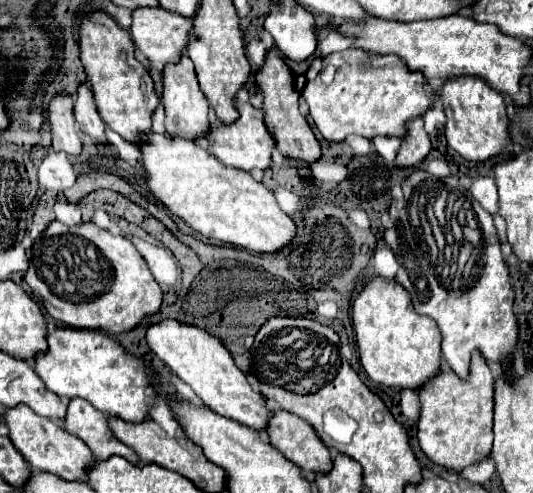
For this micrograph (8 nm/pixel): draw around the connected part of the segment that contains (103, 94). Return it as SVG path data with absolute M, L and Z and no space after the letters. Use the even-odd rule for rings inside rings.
M93 12L85 16L81 24L81 62L93 88L93 98L103 122L117 132L123 140L141 146L145 134L151 132L151 118L159 106L159 98L153 88L153 80L147 68L135 60L135 46L131 34L117 26L117 22L105 12Z

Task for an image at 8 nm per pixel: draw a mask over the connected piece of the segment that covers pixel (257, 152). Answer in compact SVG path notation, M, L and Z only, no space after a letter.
M237 102L237 110L241 114L237 122L233 122L229 126L221 124L219 128L211 128L209 152L215 158L219 158L225 166L231 166L231 168L239 168L245 172L251 172L253 168L267 170L271 166L271 154L275 148L275 138L271 136L269 128L265 126L265 116L261 110L253 108L251 104L243 104L243 102Z

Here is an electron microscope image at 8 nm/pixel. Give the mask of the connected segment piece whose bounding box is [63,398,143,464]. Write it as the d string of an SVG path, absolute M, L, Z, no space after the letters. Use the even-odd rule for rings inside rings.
M71 400L67 408L67 418L63 422L65 430L81 438L97 460L107 460L107 456L127 456L133 464L143 464L141 458L125 444L121 444L109 428L109 416L87 404L85 400Z

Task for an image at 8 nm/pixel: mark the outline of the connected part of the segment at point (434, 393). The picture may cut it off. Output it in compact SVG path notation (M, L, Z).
M473 356L467 382L455 372L441 372L419 390L421 418L417 422L419 446L425 456L447 470L461 474L467 466L491 456L493 444L493 390L495 378L481 356Z

